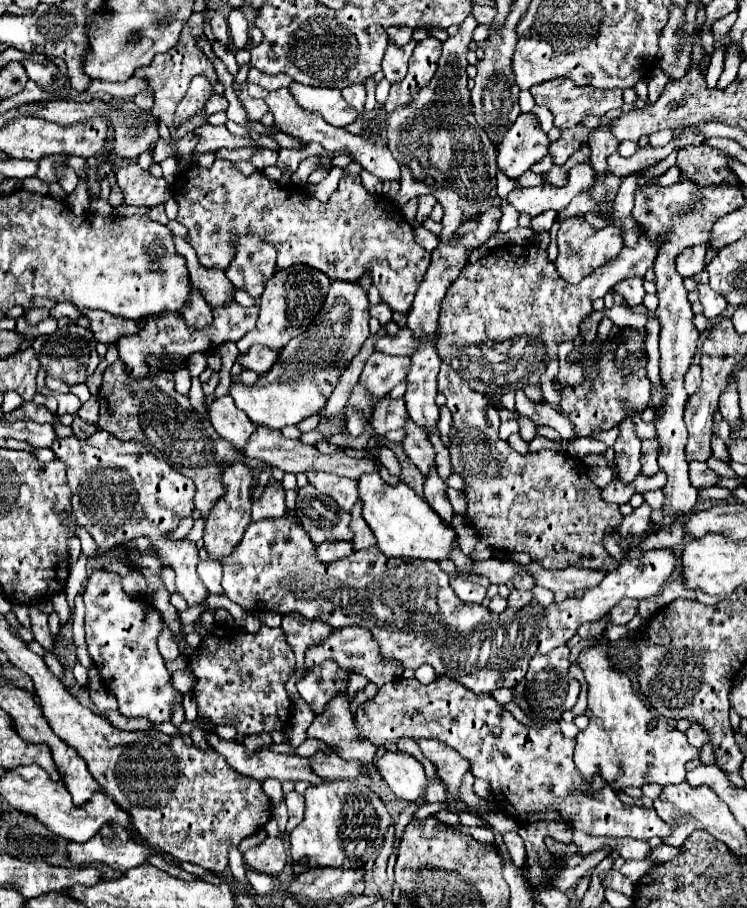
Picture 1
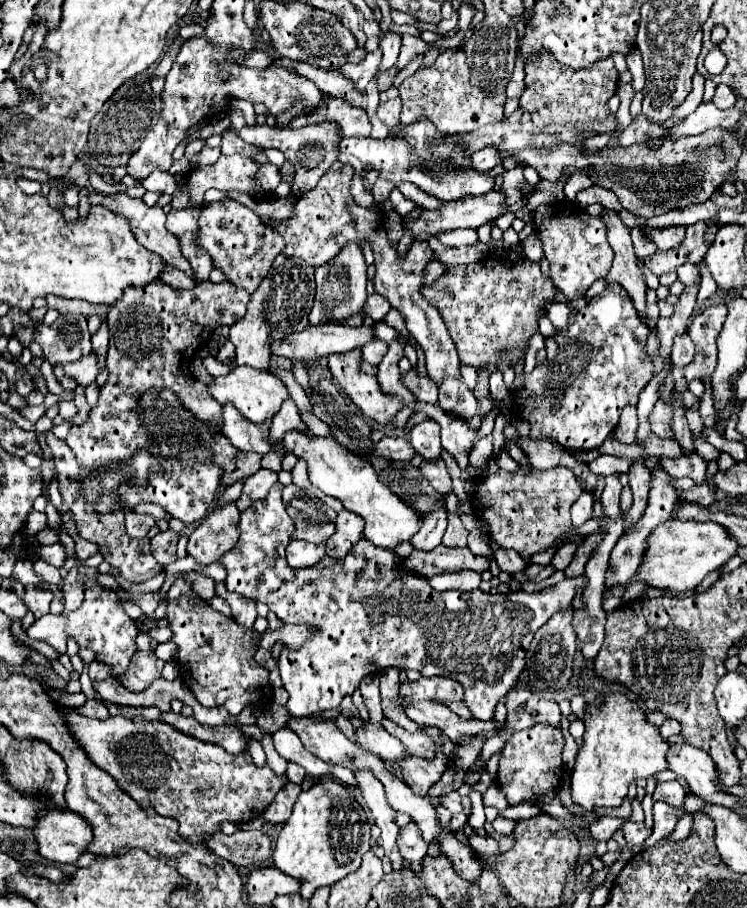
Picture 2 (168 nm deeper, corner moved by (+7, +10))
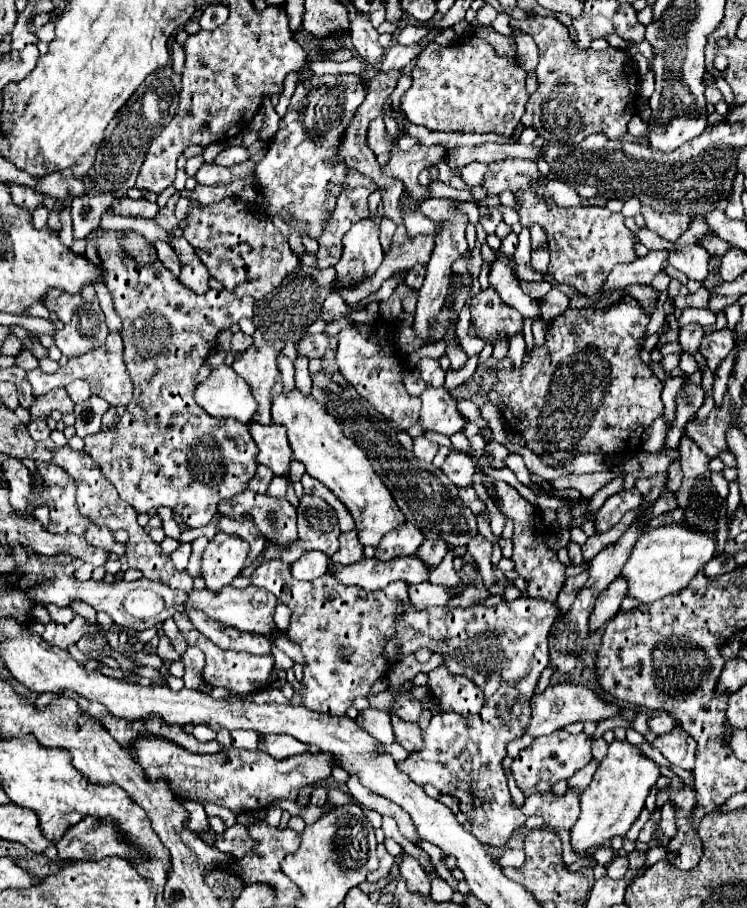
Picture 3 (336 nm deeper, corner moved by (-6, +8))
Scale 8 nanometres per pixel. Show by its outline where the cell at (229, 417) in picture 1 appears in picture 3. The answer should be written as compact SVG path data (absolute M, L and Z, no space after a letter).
M250 422L248 428L250 428L250 436L254 438L258 446L256 460L272 468L274 474L286 476L290 468L290 460L292 460L292 450L286 438L286 428L282 428L282 424L272 424L272 422L270 424Z

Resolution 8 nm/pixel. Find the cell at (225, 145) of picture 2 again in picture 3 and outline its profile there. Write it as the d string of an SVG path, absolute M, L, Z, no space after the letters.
M242 144L240 146L226 146L218 154L216 164L220 164L220 166L232 166L232 164L240 164L240 162L244 162L248 158L250 158L250 150L244 148Z

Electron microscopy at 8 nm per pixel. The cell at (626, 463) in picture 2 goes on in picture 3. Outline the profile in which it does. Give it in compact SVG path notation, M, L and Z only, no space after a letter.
M712 472L710 480L712 480L712 486L716 488L716 492L718 492L722 498L726 498L726 496L728 496L728 480L722 476L722 472Z

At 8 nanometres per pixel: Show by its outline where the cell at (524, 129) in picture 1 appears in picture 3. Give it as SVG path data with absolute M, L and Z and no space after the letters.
M470 162L468 166L462 168L462 180L466 180L468 186L476 186L476 184L482 182L482 176L486 174L486 168L488 168L488 164Z

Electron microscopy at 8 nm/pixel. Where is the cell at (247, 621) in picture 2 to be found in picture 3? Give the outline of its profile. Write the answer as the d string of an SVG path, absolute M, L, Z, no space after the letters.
M274 628L274 630L272 630L272 634L274 634L274 644L280 650L282 650L294 662L302 665L305 664L304 656L298 645L291 642L285 634L280 633L278 628Z

